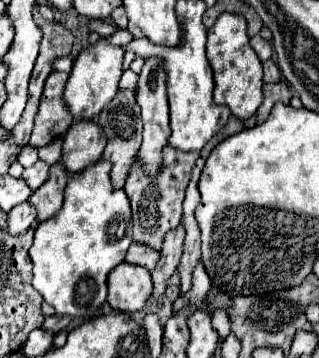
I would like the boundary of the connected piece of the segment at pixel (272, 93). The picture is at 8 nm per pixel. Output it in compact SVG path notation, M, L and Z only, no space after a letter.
M285 81L267 83L267 85L263 85L263 91L265 91L265 101L263 101L263 105L259 107L259 111L257 111L257 123L263 123L263 121L269 117L273 105L275 105L277 101L289 103L289 99L291 99L291 89L289 89L289 85L287 85Z

